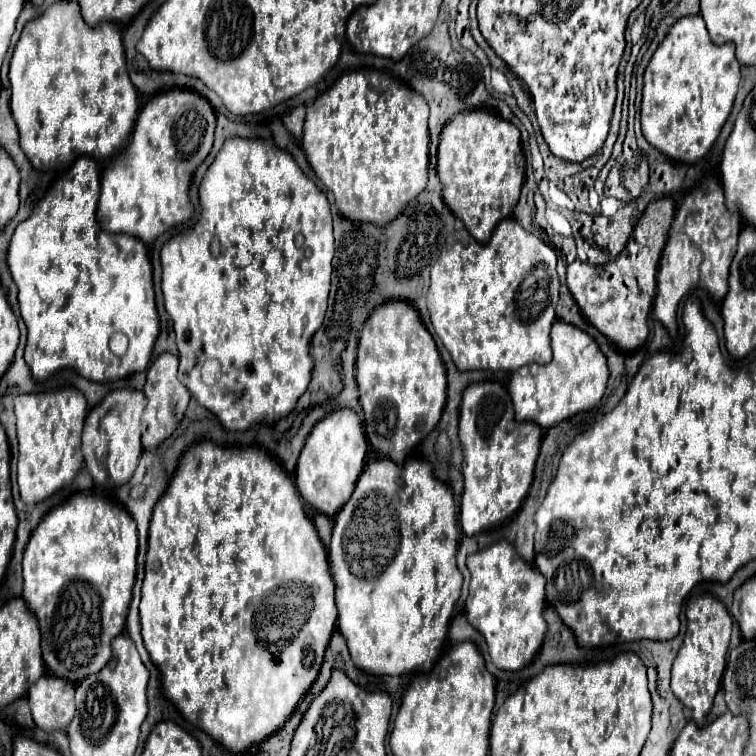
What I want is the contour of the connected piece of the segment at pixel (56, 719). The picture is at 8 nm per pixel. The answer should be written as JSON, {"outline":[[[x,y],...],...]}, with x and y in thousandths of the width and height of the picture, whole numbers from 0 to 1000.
{"outline":[[[56,893],[37,914],[45,956],[58,967],[87,967],[98,948],[98,903]]]}

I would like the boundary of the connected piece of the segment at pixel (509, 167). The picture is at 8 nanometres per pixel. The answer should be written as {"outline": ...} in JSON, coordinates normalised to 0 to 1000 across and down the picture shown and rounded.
{"outline":[[[627,144],[619,149],[606,149],[601,157],[593,160],[587,176],[582,179],[579,192],[579,234],[585,242],[585,261],[587,269],[598,276],[603,287],[614,292],[624,313],[632,319],[646,319],[651,303],[667,290],[677,284],[677,276],[685,269],[688,250],[693,242],[696,210],[688,189],[688,173],[669,157],[661,157],[656,149]]]}

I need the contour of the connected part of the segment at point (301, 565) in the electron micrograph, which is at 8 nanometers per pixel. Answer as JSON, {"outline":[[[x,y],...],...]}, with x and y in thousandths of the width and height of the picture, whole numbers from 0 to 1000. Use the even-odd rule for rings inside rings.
{"outline":[[[278,583],[257,586],[238,607],[238,615],[230,631],[225,634],[220,652],[204,668],[196,705],[193,763],[185,795],[185,827],[188,845],[198,864],[198,872],[214,890],[214,922],[228,927],[254,959],[265,962],[296,991],[307,996],[323,996],[341,980],[354,978],[357,970],[373,964],[373,959],[389,943],[392,933],[410,914],[410,909],[421,898],[429,874],[429,861],[439,843],[439,829],[444,829],[444,816],[447,808],[442,798],[442,769],[434,750],[434,734],[418,705],[415,692],[402,679],[389,636],[344,591],[296,594]],[[407,861],[413,861],[415,869],[407,872]]]}

